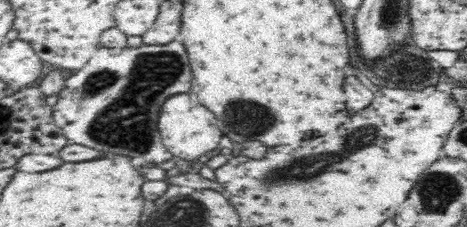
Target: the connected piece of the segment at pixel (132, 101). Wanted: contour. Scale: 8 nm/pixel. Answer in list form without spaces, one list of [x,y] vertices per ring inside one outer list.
[[[171,41],[167,45],[147,45],[143,44],[137,48],[125,47],[123,49],[119,48],[108,48],[101,47],[93,54],[92,58],[84,65],[83,68],[77,70],[77,72],[66,79],[65,87],[57,93],[57,102],[52,107],[52,115],[54,118],[54,124],[62,129],[65,137],[73,143],[79,143],[79,145],[86,145],[91,147],[91,149],[97,149],[97,151],[103,151],[104,154],[117,154],[122,156],[137,157],[142,155],[147,161],[153,163],[159,163],[162,161],[167,161],[168,159],[174,158],[170,151],[163,145],[163,140],[161,139],[159,128],[157,123],[159,120],[159,113],[161,105],[168,97],[187,93],[189,87],[191,87],[193,81],[193,74],[190,68],[190,61],[188,58],[188,53],[186,52],[183,43]]]

